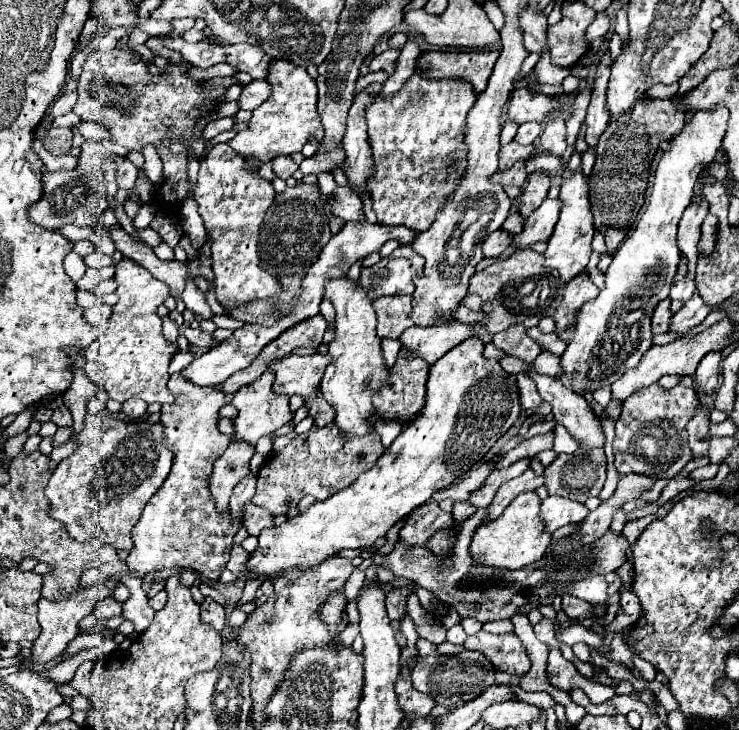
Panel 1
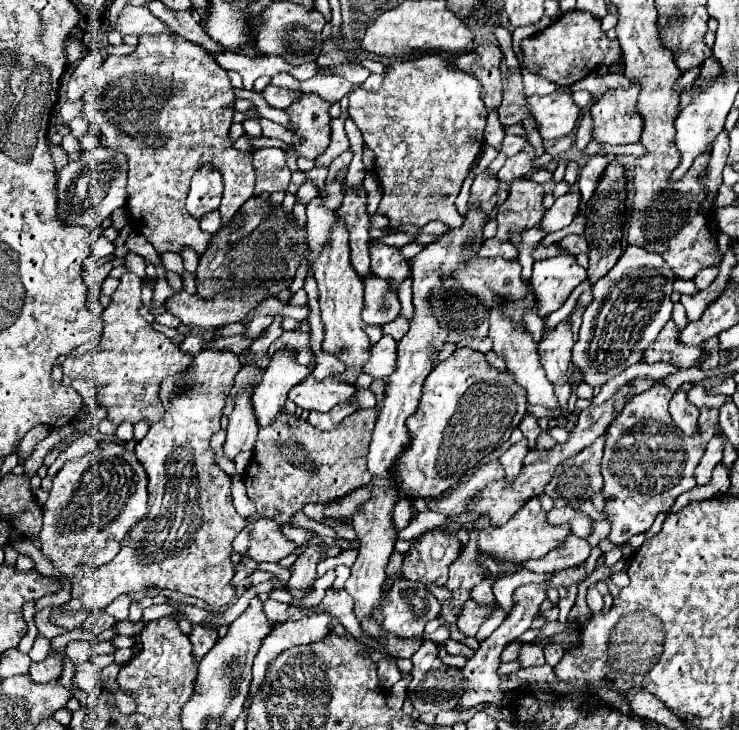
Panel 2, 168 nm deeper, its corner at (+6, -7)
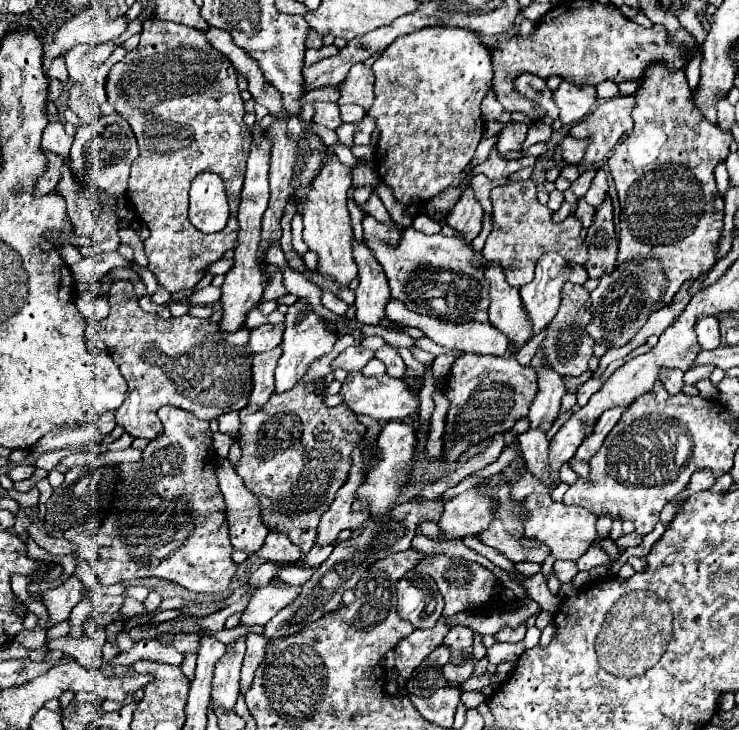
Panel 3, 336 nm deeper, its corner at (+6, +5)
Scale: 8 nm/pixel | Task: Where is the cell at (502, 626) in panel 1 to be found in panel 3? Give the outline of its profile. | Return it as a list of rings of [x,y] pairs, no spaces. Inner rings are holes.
[[[471,655],[470,657],[466,656],[460,666],[453,666],[451,663],[445,665],[442,669],[442,675],[448,683],[447,686],[458,685],[470,678],[477,663],[474,660],[473,655]]]

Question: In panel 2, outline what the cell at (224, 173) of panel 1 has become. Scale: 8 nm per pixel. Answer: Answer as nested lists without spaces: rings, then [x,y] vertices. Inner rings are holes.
[[[204,164],[192,176],[190,192],[186,198],[186,208],[195,219],[218,210],[223,195],[223,178],[212,164]]]

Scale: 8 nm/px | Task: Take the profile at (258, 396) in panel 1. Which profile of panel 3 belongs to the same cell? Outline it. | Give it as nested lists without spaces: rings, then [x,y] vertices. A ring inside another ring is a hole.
[[[298,300],[288,308],[286,314],[286,332],[284,332],[284,340],[280,344],[280,348],[284,348],[282,358],[278,360],[278,368],[276,368],[276,392],[286,392],[288,388],[292,388],[296,384],[296,380],[300,380],[300,376],[304,376],[304,368],[308,368],[308,364],[312,364],[312,360],[318,360],[320,356],[328,354],[336,342],[336,330],[328,328],[328,320],[320,318],[306,300]]]

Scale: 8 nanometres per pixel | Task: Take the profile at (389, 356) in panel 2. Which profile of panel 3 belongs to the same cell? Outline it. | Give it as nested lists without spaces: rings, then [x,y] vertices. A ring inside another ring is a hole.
[[[350,346],[346,348],[342,354],[338,354],[334,360],[332,360],[332,370],[336,368],[344,368],[348,372],[360,372],[368,360],[374,358],[374,350],[366,350],[366,348],[360,348],[360,346]]]

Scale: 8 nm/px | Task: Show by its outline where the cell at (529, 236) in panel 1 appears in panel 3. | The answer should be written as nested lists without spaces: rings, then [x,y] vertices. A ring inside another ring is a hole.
[[[590,170],[590,172],[584,172],[570,188],[572,188],[572,192],[578,196],[578,198],[584,198],[586,196],[586,192],[588,192],[588,188],[590,188],[590,184],[592,184],[592,180],[594,180],[594,174],[596,174],[596,170]]]

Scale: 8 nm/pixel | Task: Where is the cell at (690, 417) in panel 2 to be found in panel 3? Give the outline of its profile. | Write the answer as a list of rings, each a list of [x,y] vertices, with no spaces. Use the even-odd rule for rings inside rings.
[[[660,368],[660,382],[664,384],[664,388],[672,394],[680,394],[682,392],[682,376],[684,372],[680,370],[670,370],[670,368]]]

